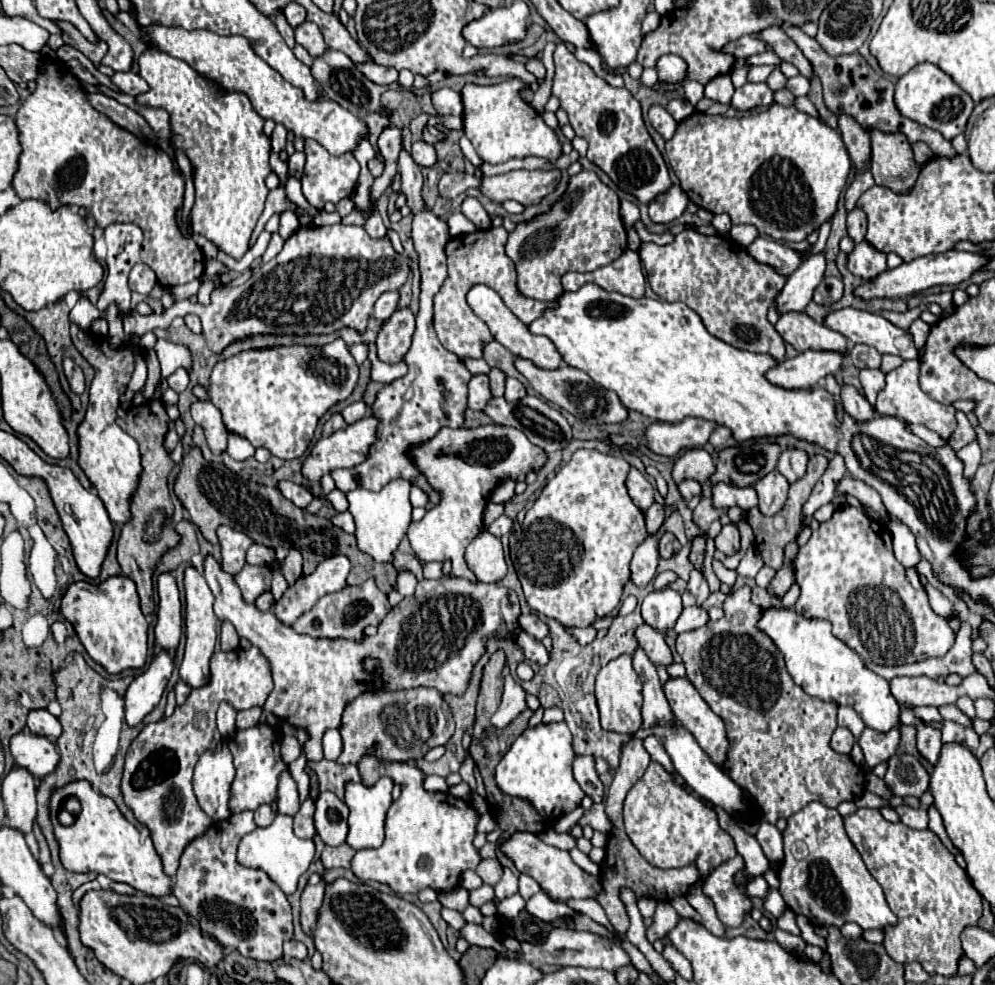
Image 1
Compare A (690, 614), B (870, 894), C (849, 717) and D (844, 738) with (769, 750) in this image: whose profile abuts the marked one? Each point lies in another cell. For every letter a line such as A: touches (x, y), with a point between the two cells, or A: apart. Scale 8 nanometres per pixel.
A: touches (694, 629)
B: touches (808, 803)
C: touches (837, 717)
D: touches (831, 747)

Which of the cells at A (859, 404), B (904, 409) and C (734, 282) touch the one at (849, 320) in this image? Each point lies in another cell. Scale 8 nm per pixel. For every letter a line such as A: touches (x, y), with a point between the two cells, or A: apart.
A: apart
B: touches (910, 358)
C: apart

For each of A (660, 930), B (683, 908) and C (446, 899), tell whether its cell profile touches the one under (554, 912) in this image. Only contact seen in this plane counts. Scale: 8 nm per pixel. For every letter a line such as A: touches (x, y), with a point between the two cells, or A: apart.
A: apart
B: apart
C: apart

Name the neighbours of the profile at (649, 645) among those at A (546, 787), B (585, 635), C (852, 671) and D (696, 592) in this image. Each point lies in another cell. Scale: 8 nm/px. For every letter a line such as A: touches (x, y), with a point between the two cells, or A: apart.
A: apart
B: apart
C: apart
D: apart

